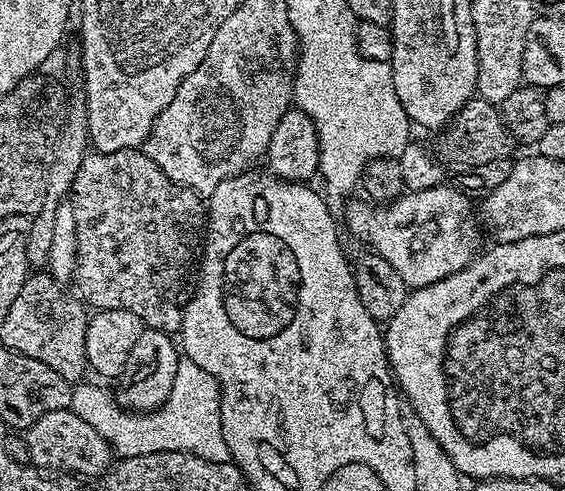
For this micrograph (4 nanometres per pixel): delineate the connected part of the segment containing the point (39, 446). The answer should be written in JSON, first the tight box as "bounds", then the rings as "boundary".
{"bounds":[25,408,113,474],"boundary":[[[68,408],[57,412],[45,412],[41,420],[27,427],[25,437],[29,446],[32,466],[44,472],[60,474],[103,474],[113,465],[111,445],[103,439],[101,432],[93,428],[93,424],[85,424],[81,416],[77,416]]]}

